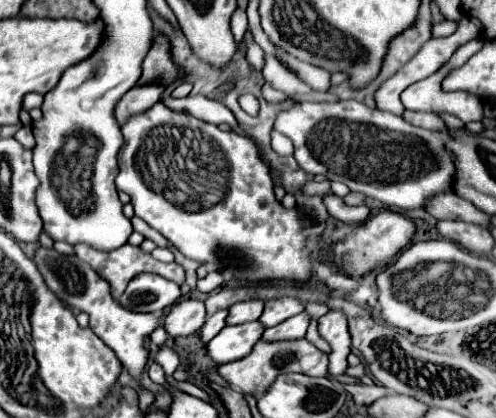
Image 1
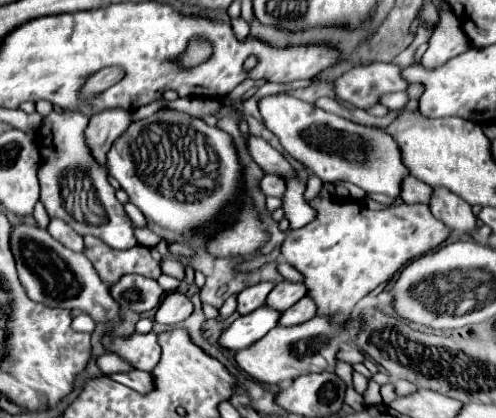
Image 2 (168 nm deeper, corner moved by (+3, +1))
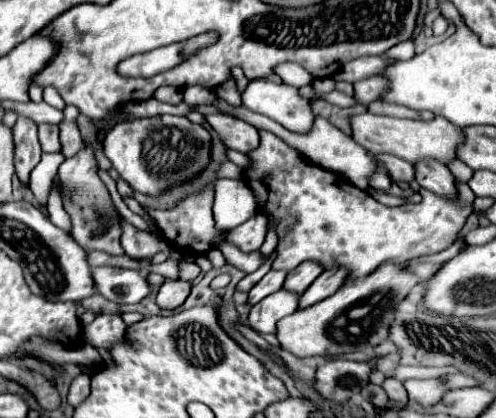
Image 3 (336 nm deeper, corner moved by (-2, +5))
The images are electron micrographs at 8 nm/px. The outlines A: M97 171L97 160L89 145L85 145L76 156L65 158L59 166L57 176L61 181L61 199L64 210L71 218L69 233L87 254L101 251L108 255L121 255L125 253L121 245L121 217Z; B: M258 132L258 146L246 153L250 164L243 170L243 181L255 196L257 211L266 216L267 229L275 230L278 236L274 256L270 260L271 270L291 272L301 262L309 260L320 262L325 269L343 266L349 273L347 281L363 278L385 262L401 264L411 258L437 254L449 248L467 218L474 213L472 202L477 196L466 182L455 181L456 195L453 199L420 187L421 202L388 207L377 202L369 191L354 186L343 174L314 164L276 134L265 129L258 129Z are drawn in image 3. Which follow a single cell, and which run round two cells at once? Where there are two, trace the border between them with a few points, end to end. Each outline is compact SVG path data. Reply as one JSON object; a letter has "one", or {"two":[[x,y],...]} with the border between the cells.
{"A":"one","B":"one"}

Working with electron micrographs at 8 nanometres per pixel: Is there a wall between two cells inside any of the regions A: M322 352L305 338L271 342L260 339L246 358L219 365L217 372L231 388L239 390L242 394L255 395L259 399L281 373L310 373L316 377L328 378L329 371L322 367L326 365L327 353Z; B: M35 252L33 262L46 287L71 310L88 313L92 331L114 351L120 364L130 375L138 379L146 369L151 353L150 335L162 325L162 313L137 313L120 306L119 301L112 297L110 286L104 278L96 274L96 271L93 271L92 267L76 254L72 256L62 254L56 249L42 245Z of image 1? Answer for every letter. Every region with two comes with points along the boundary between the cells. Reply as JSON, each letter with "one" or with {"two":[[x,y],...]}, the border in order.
{"A":"one","B":"one"}

